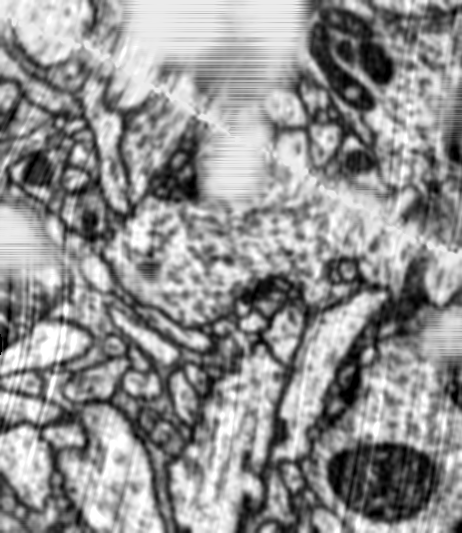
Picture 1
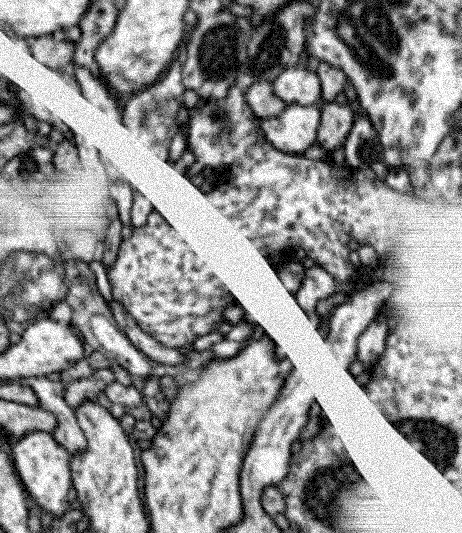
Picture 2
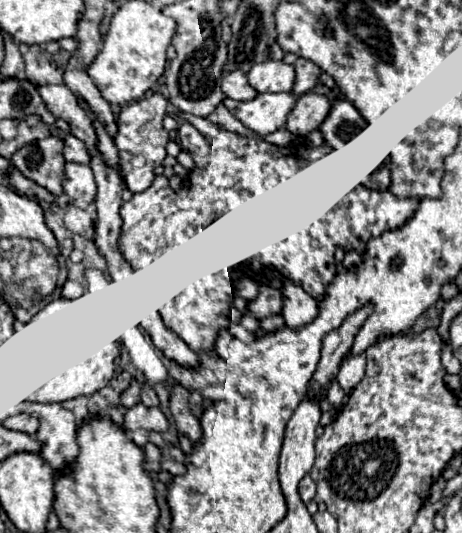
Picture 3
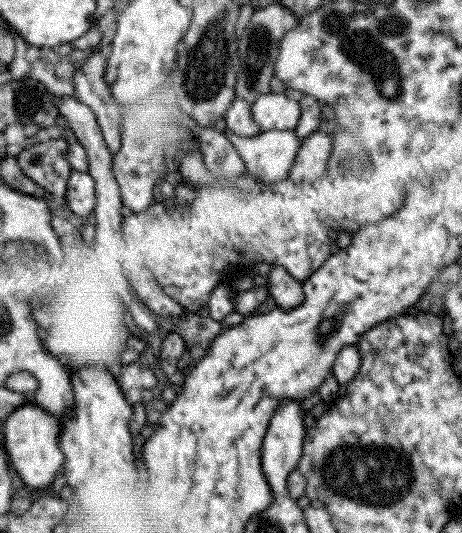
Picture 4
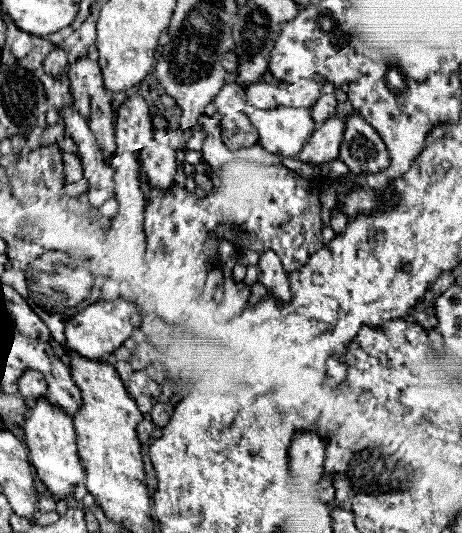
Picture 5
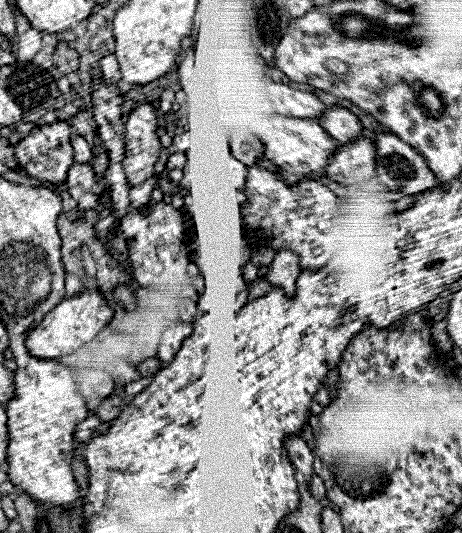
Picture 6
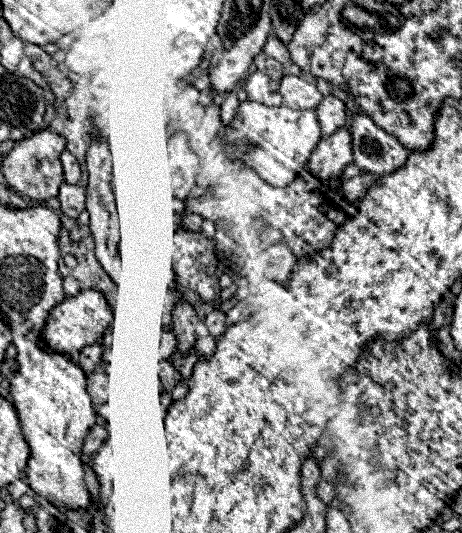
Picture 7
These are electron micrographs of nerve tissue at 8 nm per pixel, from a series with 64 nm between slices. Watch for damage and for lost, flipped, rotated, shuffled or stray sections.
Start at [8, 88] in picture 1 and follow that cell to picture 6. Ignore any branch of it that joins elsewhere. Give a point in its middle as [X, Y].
[5, 21]

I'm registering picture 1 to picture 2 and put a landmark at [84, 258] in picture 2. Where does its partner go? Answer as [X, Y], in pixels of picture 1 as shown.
[78, 247]

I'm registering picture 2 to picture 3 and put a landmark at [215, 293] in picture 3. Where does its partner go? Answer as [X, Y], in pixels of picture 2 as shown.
[193, 297]

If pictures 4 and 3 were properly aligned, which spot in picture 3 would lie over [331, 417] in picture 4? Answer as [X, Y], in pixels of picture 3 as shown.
[336, 423]

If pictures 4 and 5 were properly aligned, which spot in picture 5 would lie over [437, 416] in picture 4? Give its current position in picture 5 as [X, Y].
[427, 405]

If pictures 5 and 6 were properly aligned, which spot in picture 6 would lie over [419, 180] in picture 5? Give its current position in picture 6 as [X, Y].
[460, 199]

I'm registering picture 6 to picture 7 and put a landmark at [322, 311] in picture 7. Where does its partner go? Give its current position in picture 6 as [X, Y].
[320, 311]

